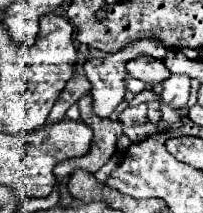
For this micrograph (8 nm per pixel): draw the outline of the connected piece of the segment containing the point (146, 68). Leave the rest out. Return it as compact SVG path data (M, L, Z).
M139 57L135 61L129 61L125 65L127 73L139 81L143 81L145 85L155 85L155 83L163 83L165 79L169 79L169 69L163 65L163 61L155 61L149 57Z

